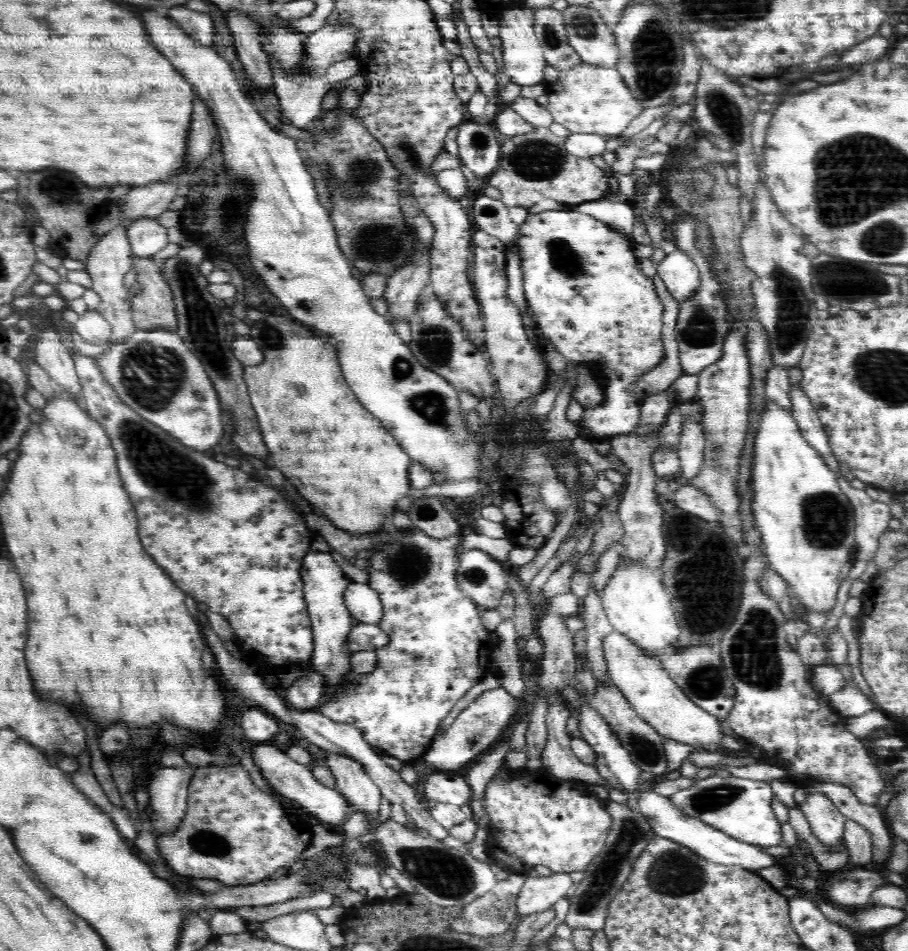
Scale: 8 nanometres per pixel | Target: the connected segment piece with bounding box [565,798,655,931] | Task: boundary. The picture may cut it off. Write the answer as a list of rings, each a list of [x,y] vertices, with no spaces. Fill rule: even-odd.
[[[609,798],[602,802],[605,803],[608,814],[611,814],[612,828],[608,833],[603,851],[596,855],[589,866],[583,870],[584,877],[571,892],[569,911],[565,922],[572,930],[589,928],[597,931],[605,927],[610,902],[628,880],[636,858],[646,848],[648,841],[655,837],[650,823],[639,810],[632,810],[628,805],[615,803]]]

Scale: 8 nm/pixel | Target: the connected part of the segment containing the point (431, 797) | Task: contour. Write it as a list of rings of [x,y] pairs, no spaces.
[[[429,771],[424,782],[426,798],[432,803],[466,806],[473,800],[472,788],[466,778],[450,771],[436,774]]]

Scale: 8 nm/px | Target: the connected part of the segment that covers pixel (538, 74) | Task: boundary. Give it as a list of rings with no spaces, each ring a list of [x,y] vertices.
[[[512,7],[503,12],[499,20],[499,37],[502,40],[502,58],[506,74],[520,86],[532,86],[543,82],[546,59],[533,29],[535,14],[530,7]]]

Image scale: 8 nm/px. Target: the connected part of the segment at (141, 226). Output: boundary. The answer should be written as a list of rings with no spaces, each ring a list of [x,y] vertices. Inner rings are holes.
[[[157,216],[136,218],[126,226],[126,235],[132,247],[134,257],[149,258],[160,252],[168,242],[166,227],[158,223]]]

